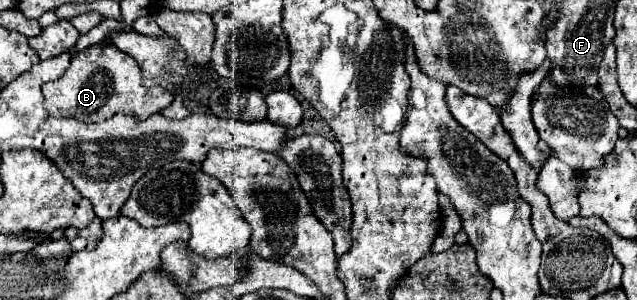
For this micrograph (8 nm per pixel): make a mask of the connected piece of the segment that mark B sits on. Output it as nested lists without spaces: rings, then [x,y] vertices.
[[[111,42],[93,44],[77,52],[69,70],[53,82],[43,84],[45,108],[59,118],[79,118],[83,122],[101,122],[117,112],[133,114],[141,120],[161,112],[173,102],[173,94],[163,88],[145,88],[139,66],[131,56],[117,50]]]

